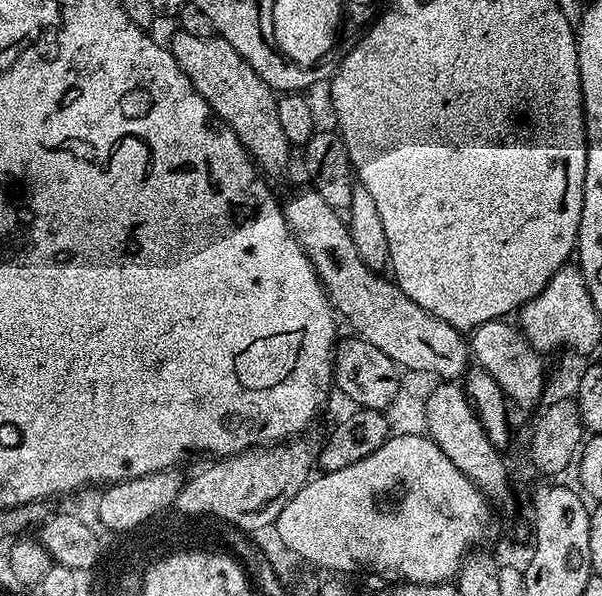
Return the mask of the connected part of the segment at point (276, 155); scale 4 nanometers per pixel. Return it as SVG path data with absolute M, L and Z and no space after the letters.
M175 30L175 35L168 40L172 57L184 69L184 73L192 81L194 89L208 101L210 110L238 134L238 139L246 147L250 158L267 176L282 175L290 163L292 145L288 137L284 137L280 120L276 114L278 100L276 92L256 77L252 65L228 45L217 34L212 37L192 37L192 33Z

